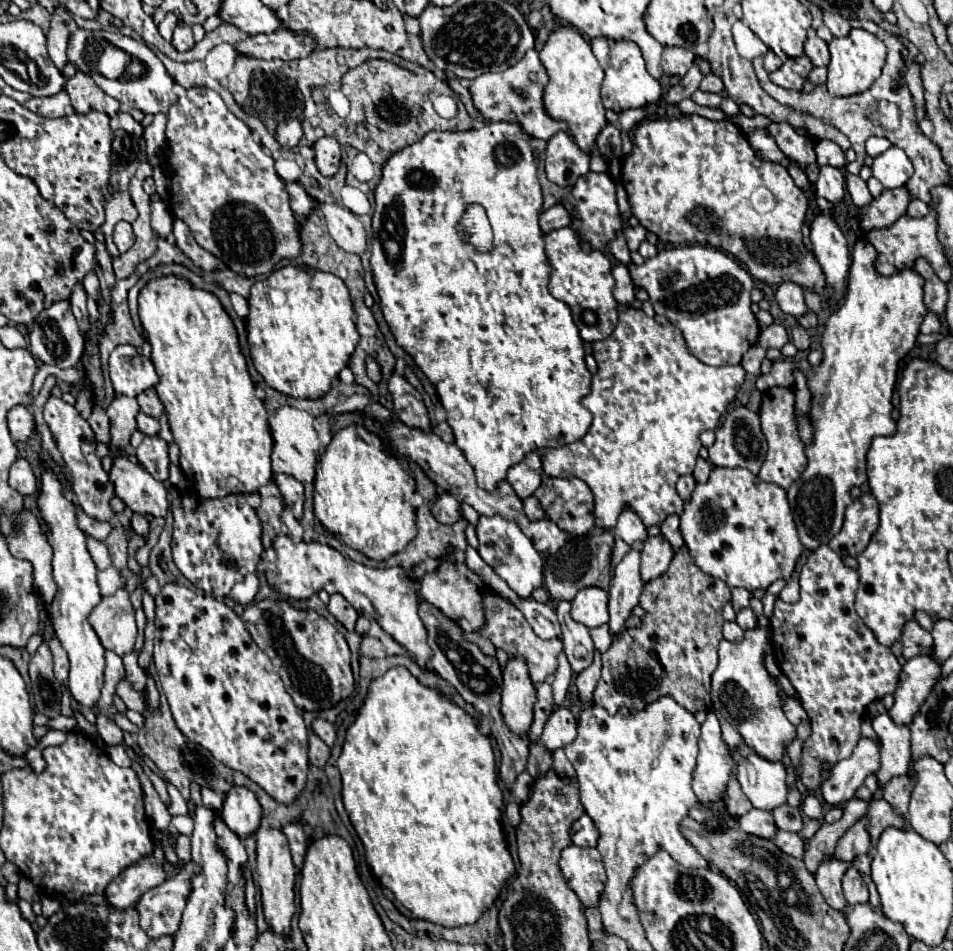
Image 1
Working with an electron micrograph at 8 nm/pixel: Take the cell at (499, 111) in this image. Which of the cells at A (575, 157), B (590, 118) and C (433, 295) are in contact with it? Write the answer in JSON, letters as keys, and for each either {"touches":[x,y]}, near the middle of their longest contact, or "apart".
{"A":{"touches":[555,133]},"B":{"touches":[542,97]},"C":{"touches":[512,120]}}

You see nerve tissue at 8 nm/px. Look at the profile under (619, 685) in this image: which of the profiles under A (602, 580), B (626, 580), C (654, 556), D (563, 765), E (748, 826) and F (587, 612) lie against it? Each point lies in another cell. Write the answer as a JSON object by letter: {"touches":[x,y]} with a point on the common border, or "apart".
{"A":"apart","B":{"touches":[640,593]},"C":{"touches":[664,571]},"D":"apart","E":"apart","F":"apart"}

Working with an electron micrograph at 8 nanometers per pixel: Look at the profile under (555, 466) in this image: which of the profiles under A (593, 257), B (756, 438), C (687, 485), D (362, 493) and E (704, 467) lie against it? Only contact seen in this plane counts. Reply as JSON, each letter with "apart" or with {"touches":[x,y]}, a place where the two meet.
{"A":{"touches":[612,329]},"B":{"touches":[722,417]},"C":{"touches":[677,490]},"D":"apart","E":{"touches":[694,465]}}

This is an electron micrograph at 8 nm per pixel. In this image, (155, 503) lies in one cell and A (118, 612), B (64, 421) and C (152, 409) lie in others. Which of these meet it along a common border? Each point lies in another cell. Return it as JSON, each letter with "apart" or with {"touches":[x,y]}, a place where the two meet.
{"A":"apart","B":{"touches":[111,483]},"C":"apart"}

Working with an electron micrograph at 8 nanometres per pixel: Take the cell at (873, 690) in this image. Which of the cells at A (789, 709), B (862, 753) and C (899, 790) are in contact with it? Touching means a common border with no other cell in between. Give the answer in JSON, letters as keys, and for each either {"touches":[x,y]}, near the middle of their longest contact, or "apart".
{"A":{"touches":[805,710]},"B":{"touches":[849,754]},"C":"apart"}

